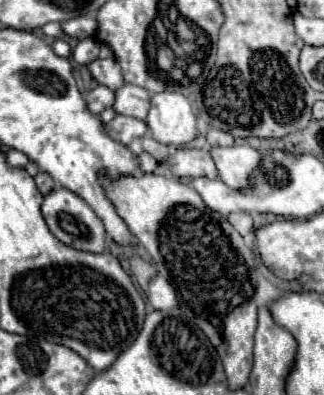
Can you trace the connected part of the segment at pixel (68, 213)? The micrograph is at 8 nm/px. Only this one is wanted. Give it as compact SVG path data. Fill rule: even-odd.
M54 187L48 195L44 195L42 215L44 215L44 221L48 223L48 229L64 245L70 245L80 251L90 251L90 253L102 253L106 249L106 231L102 221L96 217L90 205L86 205L86 201L82 201L76 193L64 187Z

